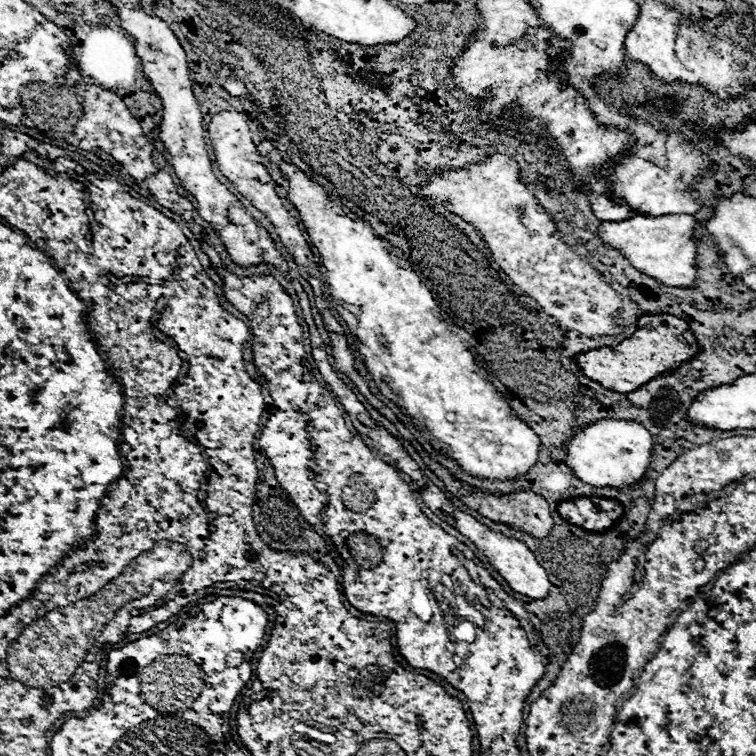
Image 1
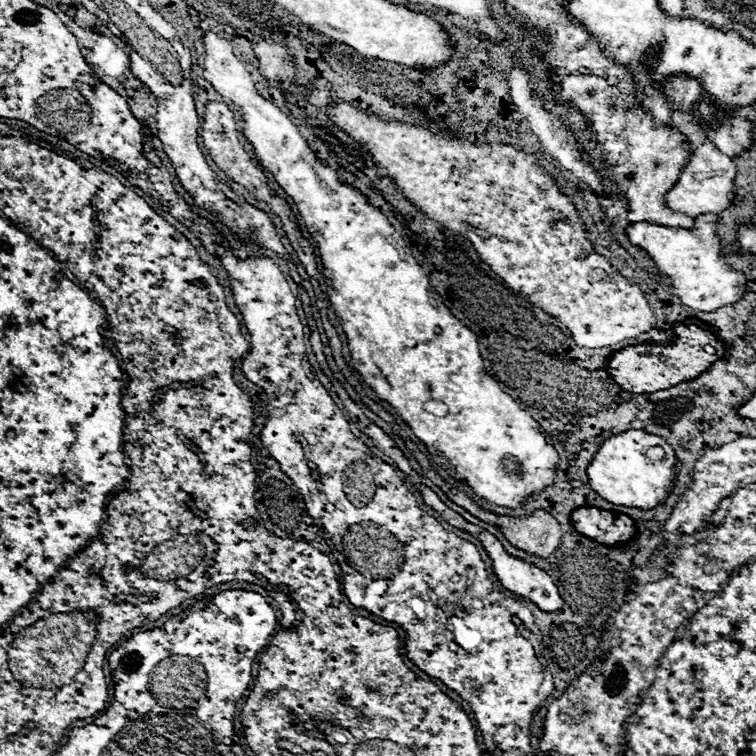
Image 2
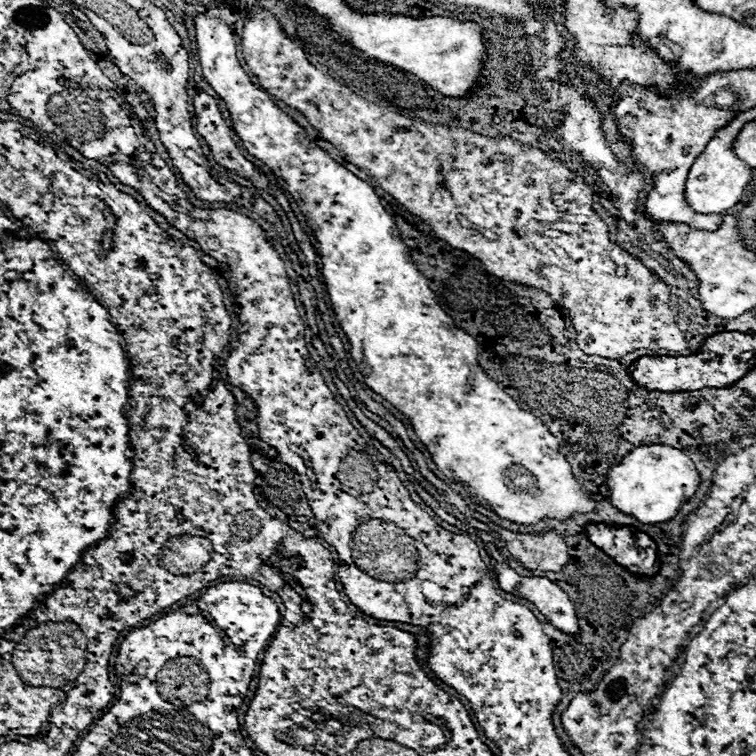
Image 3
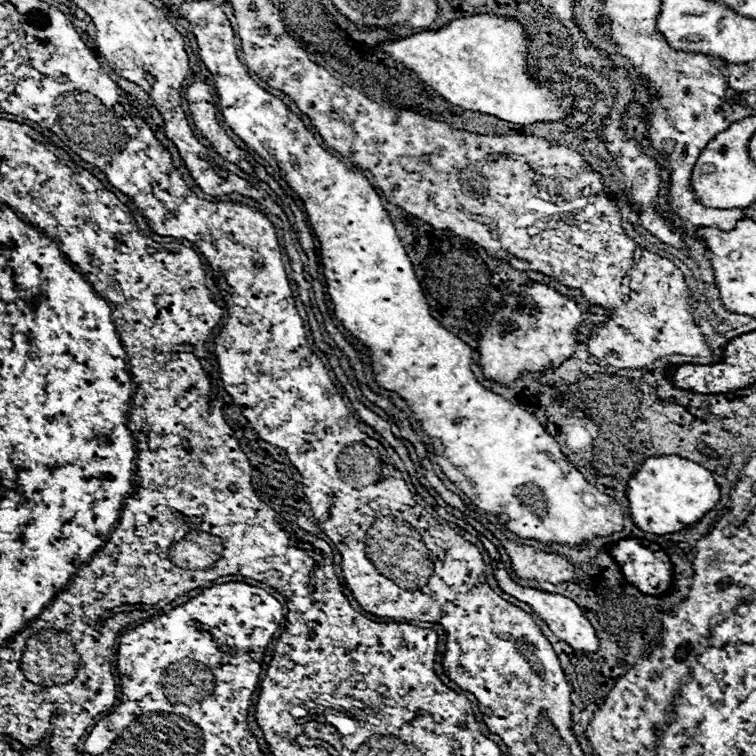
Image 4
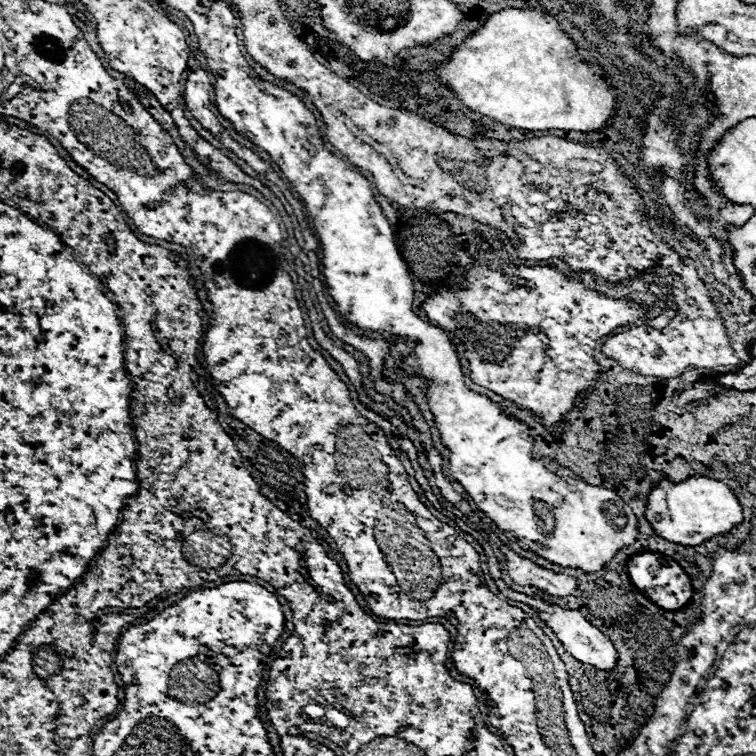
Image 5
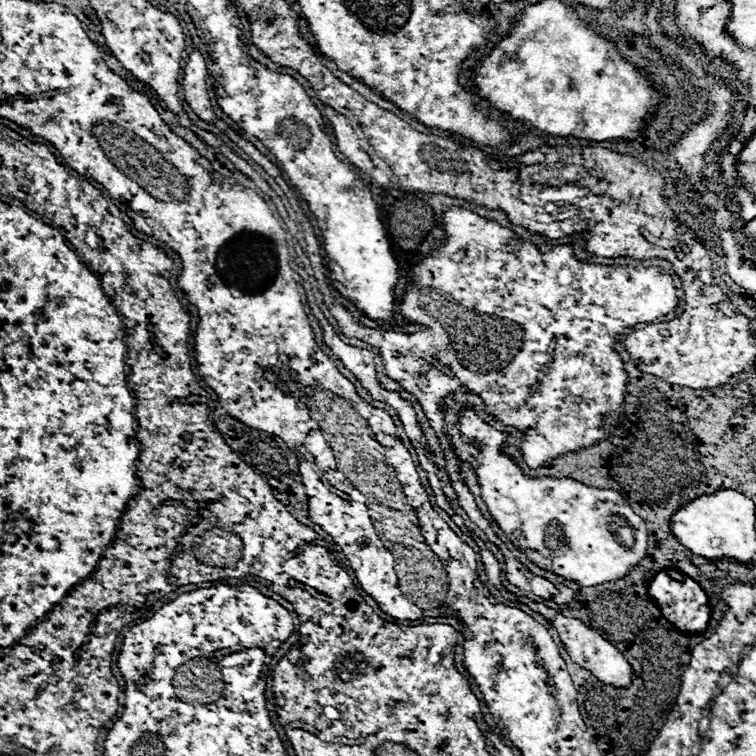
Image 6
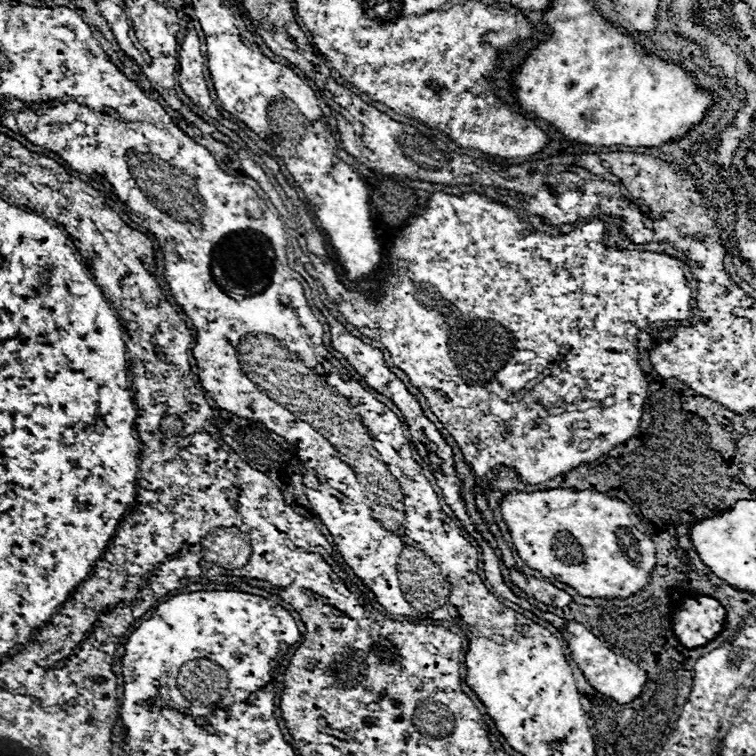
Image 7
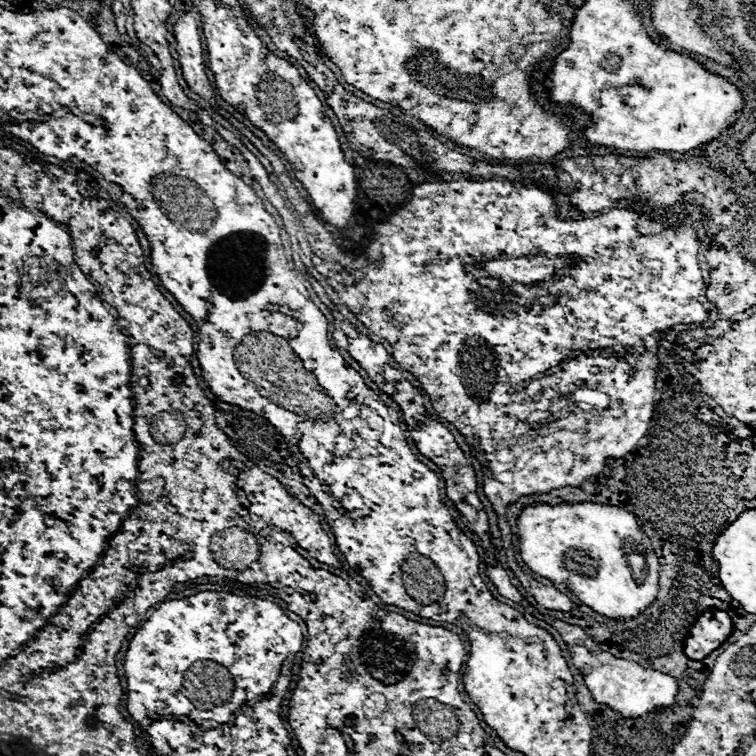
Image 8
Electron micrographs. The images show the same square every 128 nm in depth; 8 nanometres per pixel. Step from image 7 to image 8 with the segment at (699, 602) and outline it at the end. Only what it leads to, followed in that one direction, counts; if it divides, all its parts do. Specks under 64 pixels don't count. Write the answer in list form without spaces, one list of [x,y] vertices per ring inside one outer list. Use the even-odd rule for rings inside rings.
[[[712,608],[704,612],[692,626],[692,632],[684,640],[684,652],[692,660],[704,660],[710,652],[724,644],[732,632],[734,624],[730,616]]]

